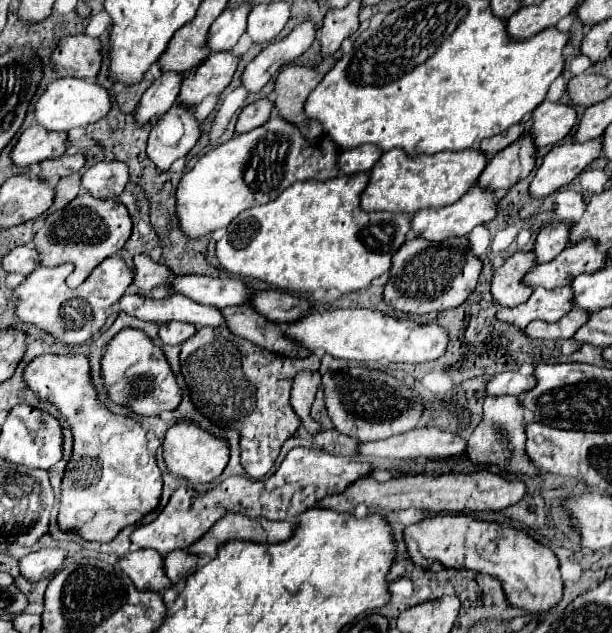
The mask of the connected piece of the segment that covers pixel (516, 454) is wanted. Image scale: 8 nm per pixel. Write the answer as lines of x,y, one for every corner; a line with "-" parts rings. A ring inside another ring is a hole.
488,396
484,400
482,422
474,428
474,432
472,432
470,440
468,440
468,458
474,464
480,464
480,466
494,464
502,472
506,468
510,474
526,474
530,478
536,478
540,472
524,456
524,444
526,444
526,436
524,436
524,410
520,408
520,400
516,396
500,396
500,398
490,398
-
502,432
506,432
508,436
504,438

